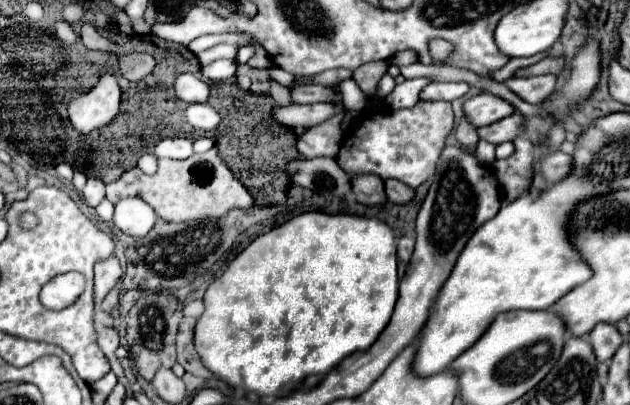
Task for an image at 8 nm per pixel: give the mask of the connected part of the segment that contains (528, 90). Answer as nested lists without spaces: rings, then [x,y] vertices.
[[[542,74],[542,76],[528,76],[528,78],[510,78],[506,86],[516,92],[522,100],[530,104],[542,104],[552,90],[556,90],[556,76],[554,74]]]

